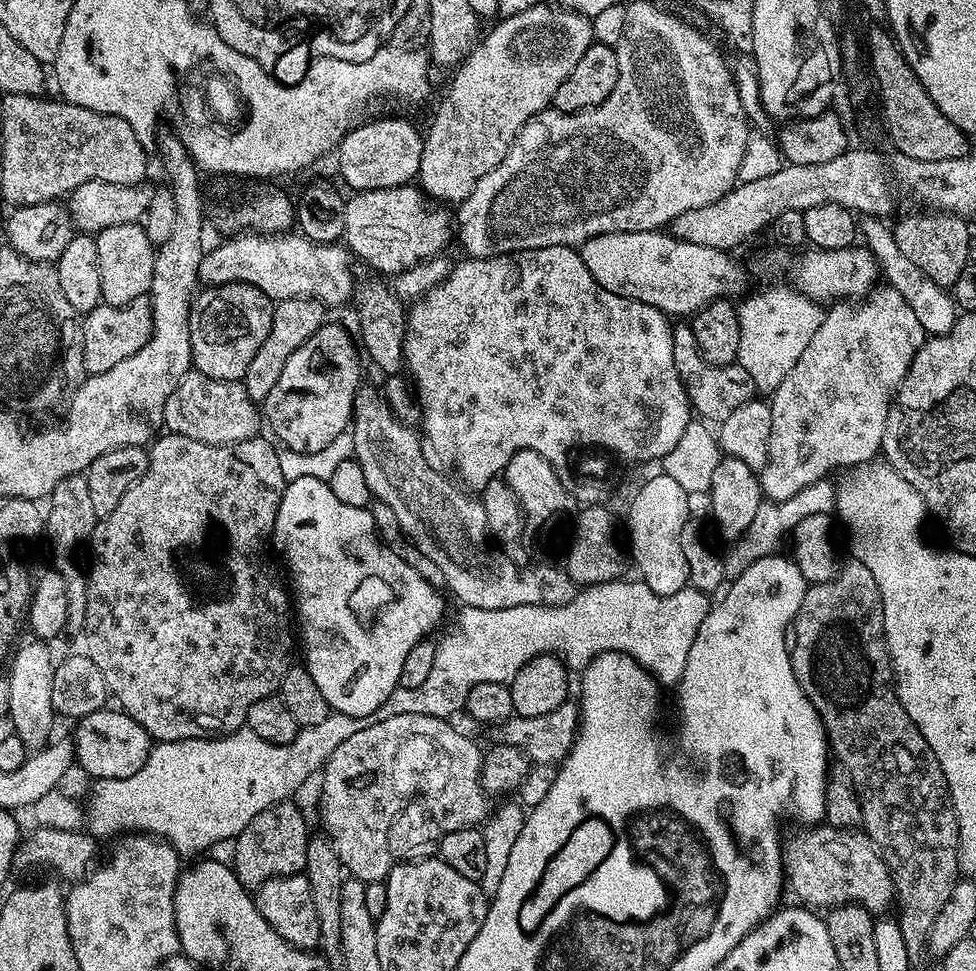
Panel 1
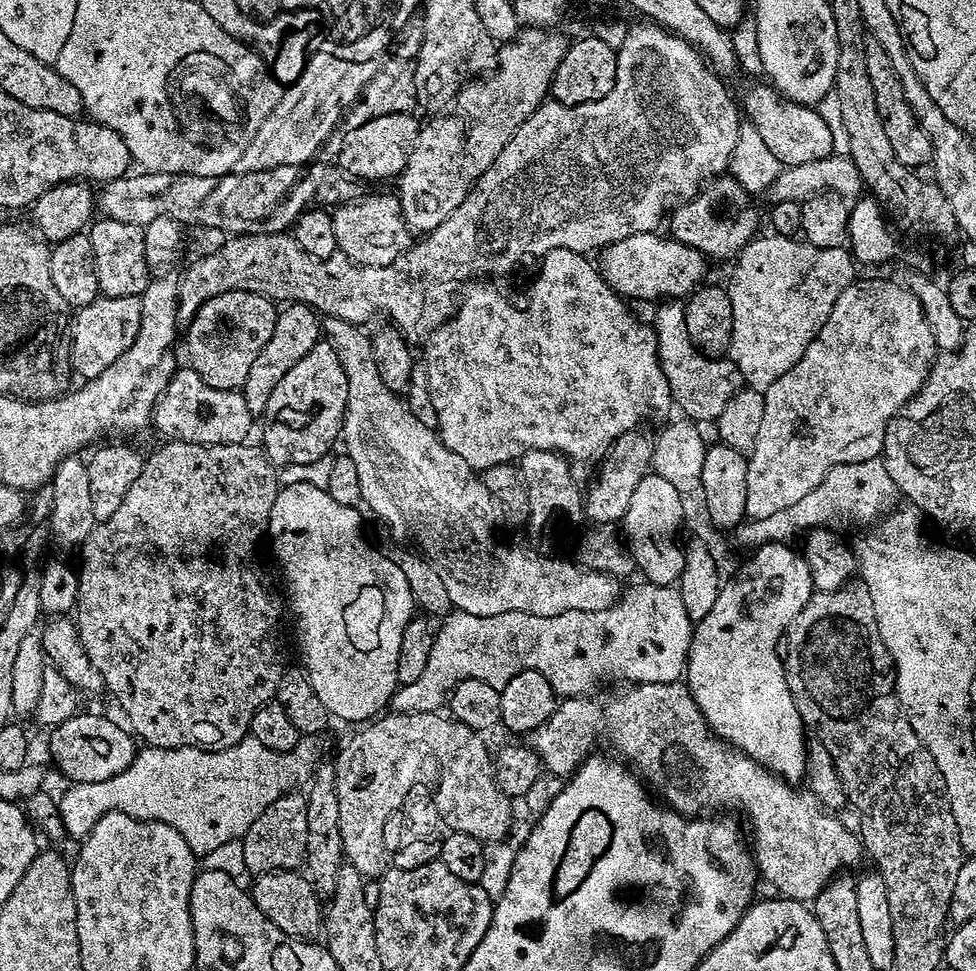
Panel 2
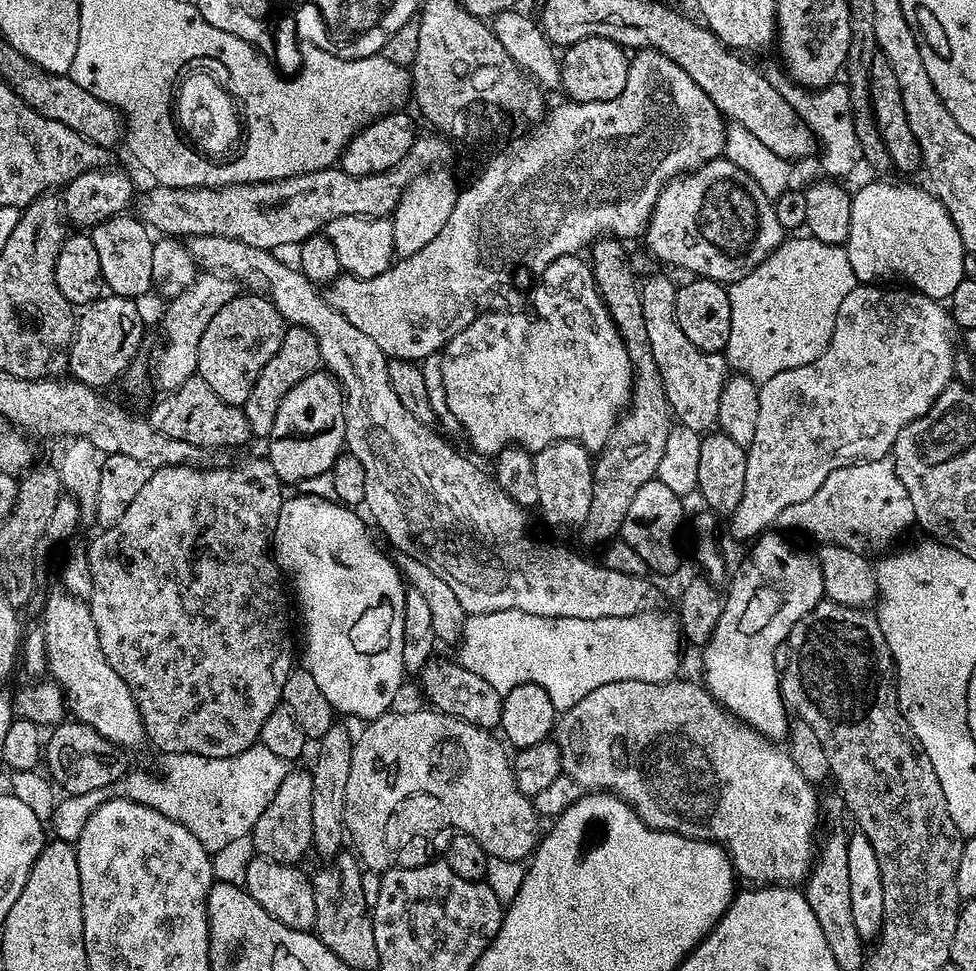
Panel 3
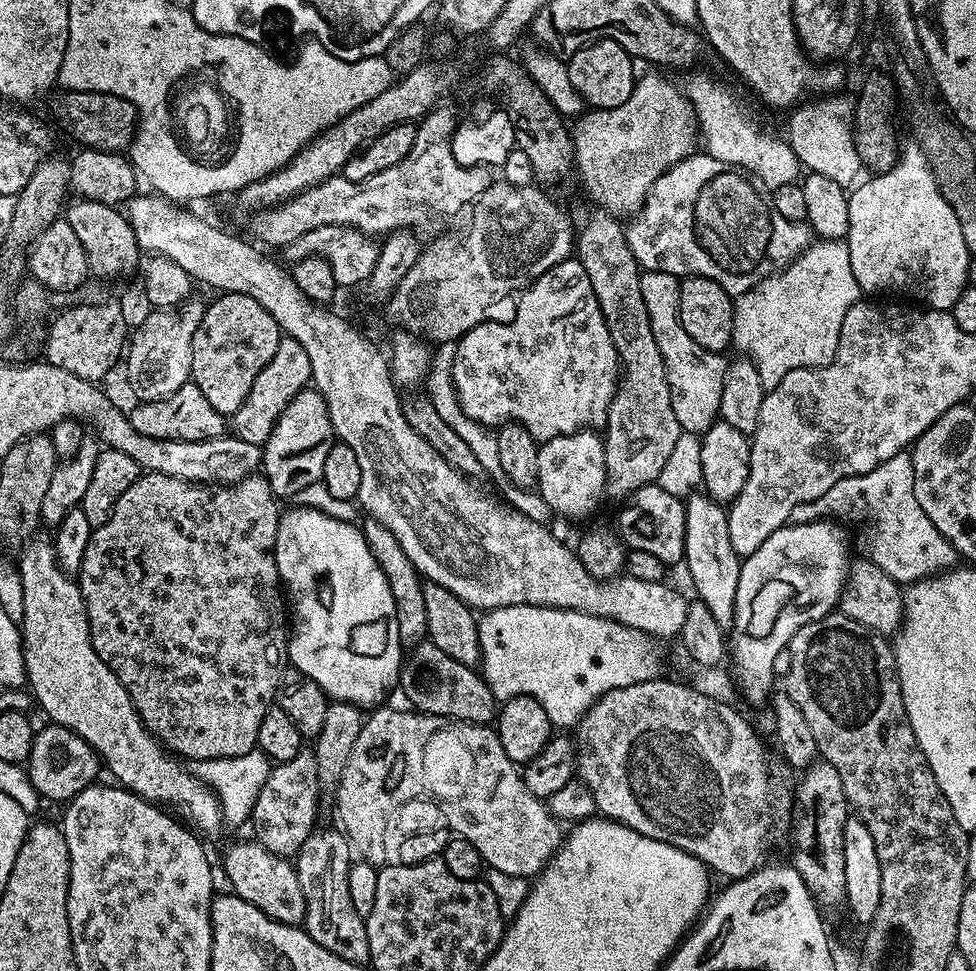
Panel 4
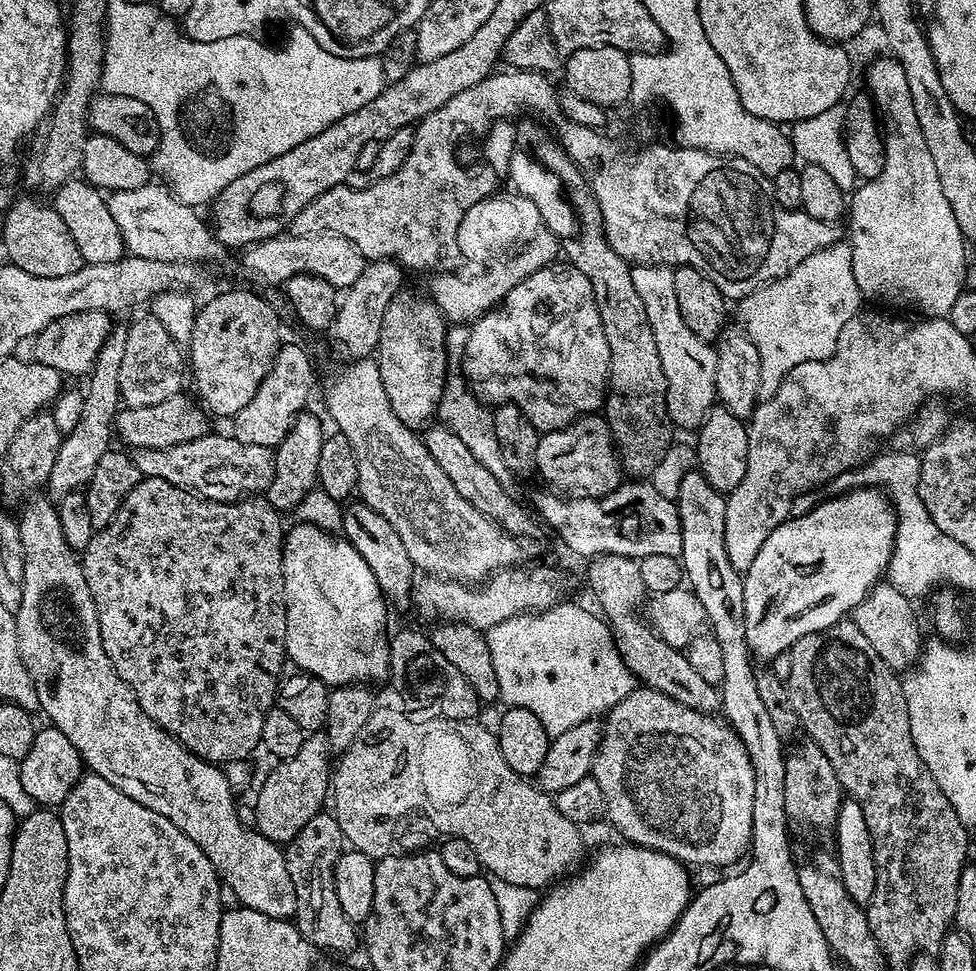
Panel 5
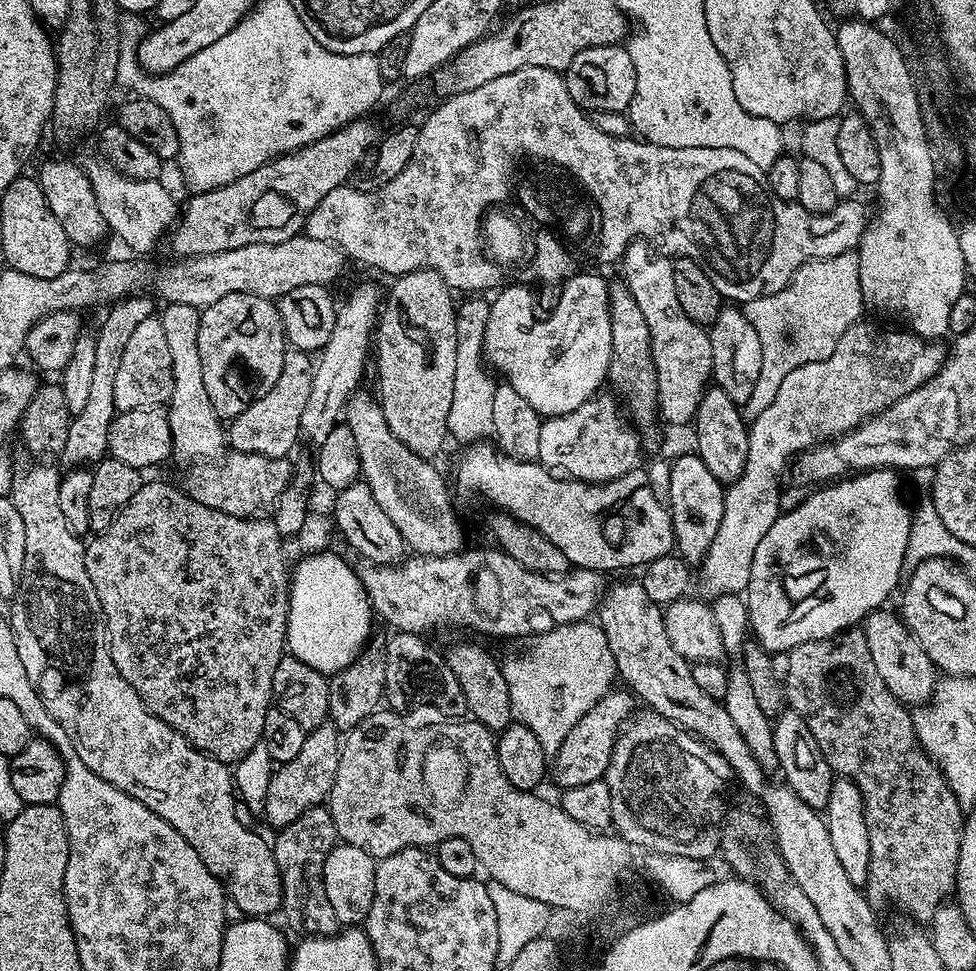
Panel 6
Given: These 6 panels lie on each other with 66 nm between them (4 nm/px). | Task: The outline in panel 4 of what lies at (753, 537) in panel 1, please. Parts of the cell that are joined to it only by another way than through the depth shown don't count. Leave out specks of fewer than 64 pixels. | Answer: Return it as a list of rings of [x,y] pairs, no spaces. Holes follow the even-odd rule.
[[[907,451],[900,452],[894,458],[880,463],[874,470],[864,475],[843,476],[818,499],[808,503],[799,503],[791,510],[790,522],[794,524],[809,524],[818,519],[843,520],[842,518],[868,518],[872,521],[872,532],[868,536],[866,548],[867,559],[878,566],[884,574],[896,583],[907,586],[919,583],[921,580],[949,570],[958,560],[958,553],[949,540],[944,537],[933,522],[926,516],[914,492],[914,468],[911,455]]]

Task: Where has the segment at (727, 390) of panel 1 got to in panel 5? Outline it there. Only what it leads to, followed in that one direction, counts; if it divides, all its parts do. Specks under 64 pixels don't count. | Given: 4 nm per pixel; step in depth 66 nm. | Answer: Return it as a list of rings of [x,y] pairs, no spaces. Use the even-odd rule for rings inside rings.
[[[638,264],[632,269],[632,277],[634,278],[634,286],[642,298],[646,318],[650,321],[654,343],[658,345],[658,358],[662,362],[662,374],[666,374],[666,406],[673,425],[677,429],[699,429],[708,416],[710,409],[717,403],[716,375],[718,374],[718,358],[716,357],[716,349],[709,341],[698,338],[698,334],[694,334],[694,330],[690,330],[690,326],[686,326],[686,322],[682,319],[682,310],[678,310],[678,297],[676,297],[674,291],[674,274],[669,265]]]

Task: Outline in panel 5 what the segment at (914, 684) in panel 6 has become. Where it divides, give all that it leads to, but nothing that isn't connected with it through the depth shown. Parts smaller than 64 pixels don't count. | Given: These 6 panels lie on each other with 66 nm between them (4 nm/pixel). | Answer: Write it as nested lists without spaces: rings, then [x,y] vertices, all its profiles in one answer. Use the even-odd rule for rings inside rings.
[[[881,582],[872,587],[867,598],[851,612],[850,619],[858,630],[878,650],[878,656],[886,666],[894,670],[908,670],[919,661],[922,651],[922,639],[920,640],[920,620],[912,609],[913,601],[894,590],[894,586],[887,582]]]

